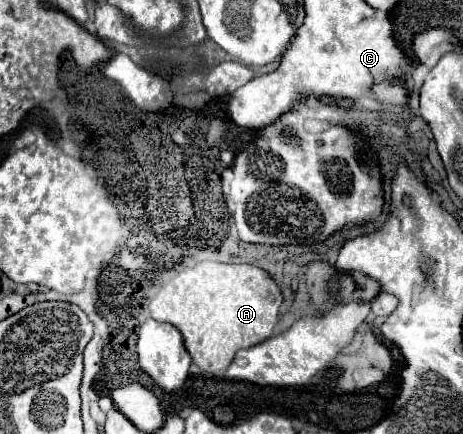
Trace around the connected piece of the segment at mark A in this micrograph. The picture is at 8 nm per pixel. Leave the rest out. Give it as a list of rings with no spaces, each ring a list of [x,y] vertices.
[[[202,261],[196,267],[178,267],[174,275],[162,285],[158,295],[150,303],[152,319],[172,323],[184,337],[186,351],[192,361],[202,369],[205,376],[222,374],[232,363],[238,349],[254,347],[260,341],[272,337],[272,329],[278,323],[278,309],[282,303],[282,293],[268,271],[254,265],[226,265],[216,261]]]

